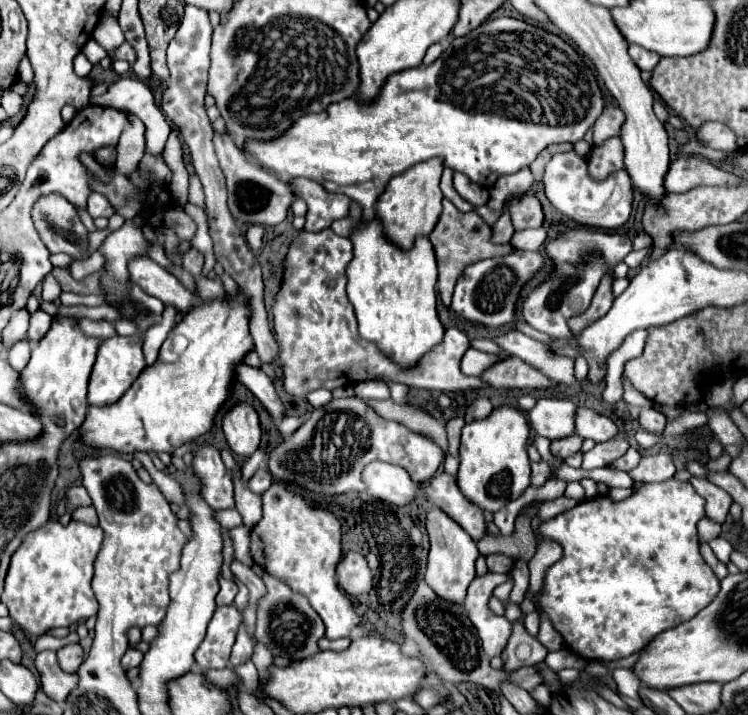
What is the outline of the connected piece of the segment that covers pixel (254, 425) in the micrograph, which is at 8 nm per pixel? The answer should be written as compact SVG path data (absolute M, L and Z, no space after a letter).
M248 403L236 405L222 419L222 429L228 441L228 447L238 457L250 457L260 445L260 425L258 415Z

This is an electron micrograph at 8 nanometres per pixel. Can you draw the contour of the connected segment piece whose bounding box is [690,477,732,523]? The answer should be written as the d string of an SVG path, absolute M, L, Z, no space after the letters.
M694 477L690 483L696 489L696 493L706 499L706 515L708 515L708 519L712 519L716 523L724 523L726 517L728 517L728 509L732 505L732 497L724 489L716 487L714 483L710 483L706 479Z

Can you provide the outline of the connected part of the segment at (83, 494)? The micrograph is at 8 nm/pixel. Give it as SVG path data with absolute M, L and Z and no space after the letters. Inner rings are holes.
M74 485L68 489L68 511L82 507L82 505L92 505L92 499L88 491L82 485Z

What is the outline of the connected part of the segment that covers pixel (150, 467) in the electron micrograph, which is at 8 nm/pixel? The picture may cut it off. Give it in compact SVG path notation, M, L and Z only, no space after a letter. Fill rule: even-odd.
M134 453L134 457L136 459L140 459L140 463L144 465L144 469L150 473L150 477L154 479L154 483L160 487L160 491L164 493L164 497L170 501L170 503L178 503L178 505L182 505L184 503L184 497L182 497L182 487L178 487L178 483L176 483L176 479L174 477L170 477L170 475L166 475L166 473L162 473L162 471L158 471L156 467L154 467L154 463L152 463L152 459L148 457L148 453Z

